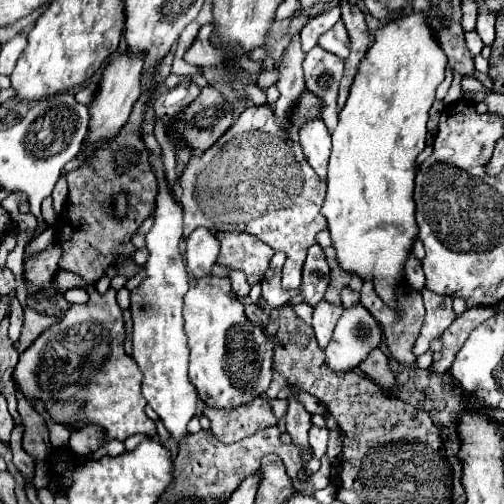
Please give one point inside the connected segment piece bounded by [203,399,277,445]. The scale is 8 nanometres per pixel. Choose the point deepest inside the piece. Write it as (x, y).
(229, 426)

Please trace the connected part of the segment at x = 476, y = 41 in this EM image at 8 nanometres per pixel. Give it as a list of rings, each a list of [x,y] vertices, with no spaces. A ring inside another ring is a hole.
[[[467,31],[467,33],[465,33],[465,41],[467,41],[467,49],[471,51],[471,55],[479,55],[479,53],[481,53],[483,41],[481,41],[481,37],[477,35],[477,31]]]

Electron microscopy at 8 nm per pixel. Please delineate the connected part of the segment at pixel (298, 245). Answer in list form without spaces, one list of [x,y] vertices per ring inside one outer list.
[[[271,105],[249,107],[215,145],[201,157],[191,157],[179,175],[181,205],[185,211],[185,239],[197,227],[217,231],[243,231],[259,237],[275,251],[287,255],[283,287],[301,285],[301,269],[315,235],[327,229],[319,213],[325,199],[325,183],[307,165],[301,145],[279,125]]]

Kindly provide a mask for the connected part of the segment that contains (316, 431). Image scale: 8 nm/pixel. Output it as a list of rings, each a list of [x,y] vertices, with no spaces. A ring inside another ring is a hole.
[[[311,425],[311,429],[309,429],[309,445],[315,449],[315,457],[317,459],[321,459],[325,455],[327,439],[329,439],[329,429],[327,427]]]

